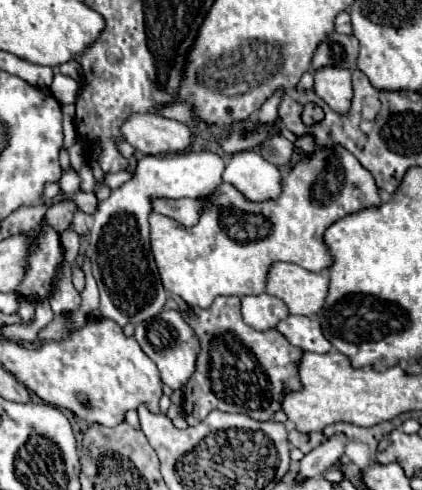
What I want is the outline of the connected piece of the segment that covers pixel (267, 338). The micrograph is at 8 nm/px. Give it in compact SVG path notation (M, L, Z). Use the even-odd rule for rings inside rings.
M217 296L209 308L195 308L191 306L191 312L183 312L183 320L195 330L201 352L197 356L197 366L193 376L189 378L187 386L183 388L183 416L189 426L199 424L211 410L223 410L223 412L239 412L247 414L255 420L273 420L273 414L281 408L283 394L287 390L299 390L299 376L297 376L297 360L301 350L289 344L289 340L279 334L275 328L259 332L243 322L241 316L241 298L239 296Z

